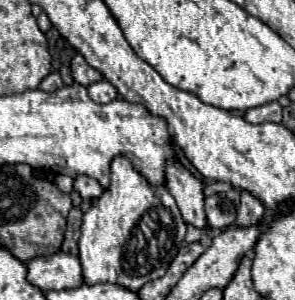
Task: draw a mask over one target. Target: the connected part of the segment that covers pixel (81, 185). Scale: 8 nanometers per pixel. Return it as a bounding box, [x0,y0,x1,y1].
[75,175,103,201]

